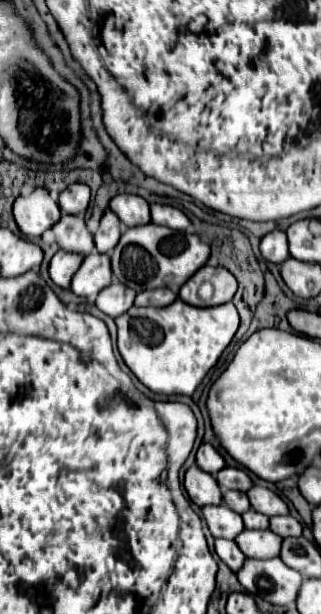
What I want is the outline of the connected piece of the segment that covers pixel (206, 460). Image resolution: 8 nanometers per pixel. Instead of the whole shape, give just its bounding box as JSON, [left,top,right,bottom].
[196,442,224,474]

